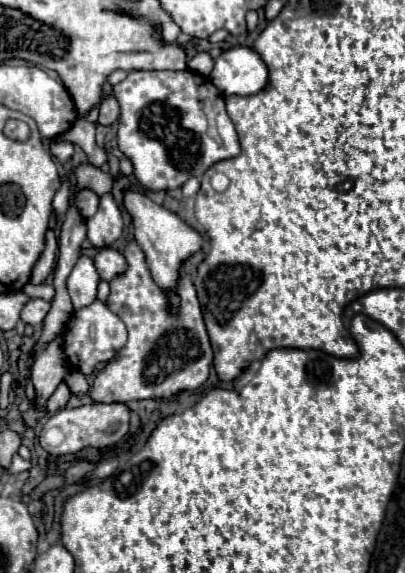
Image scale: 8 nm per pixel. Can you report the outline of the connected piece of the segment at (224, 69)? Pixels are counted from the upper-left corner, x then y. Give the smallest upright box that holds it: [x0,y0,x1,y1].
[209,47,267,95]

